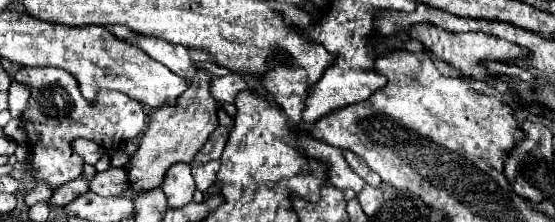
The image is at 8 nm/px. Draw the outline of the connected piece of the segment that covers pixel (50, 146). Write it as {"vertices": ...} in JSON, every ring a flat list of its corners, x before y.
{"vertices":[[20,67,16,71,16,79,32,87,32,97,24,111,24,121,26,125,30,125,26,127,30,157,22,175,26,193,38,179,46,181,50,189,56,189,82,175,83,159,70,149,70,143,76,137,92,139,106,151,112,151,122,143,134,139,146,123,142,105,132,101,130,97,124,97,124,93,100,93,100,97,96,97,96,101,88,105,88,101,84,101,80,93,78,83,64,69]]}

